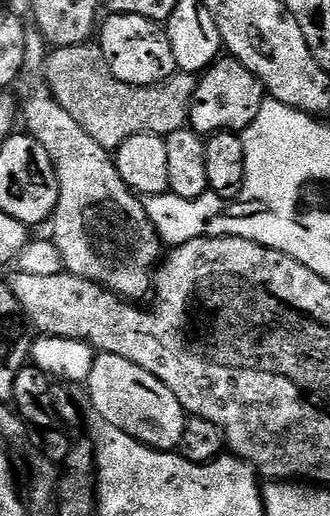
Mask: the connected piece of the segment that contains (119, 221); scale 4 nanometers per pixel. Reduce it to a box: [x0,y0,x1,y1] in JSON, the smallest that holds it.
[18,26,162,301]

